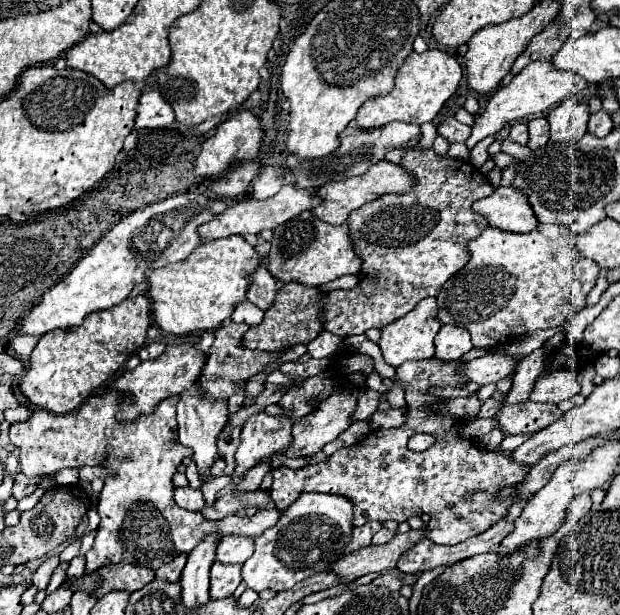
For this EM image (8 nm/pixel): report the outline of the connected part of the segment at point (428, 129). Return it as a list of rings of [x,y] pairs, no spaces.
[[[432,122],[424,123],[421,127],[422,138],[421,141],[417,144],[417,147],[420,149],[428,149],[433,145],[435,138],[437,137],[437,129],[432,124]]]

